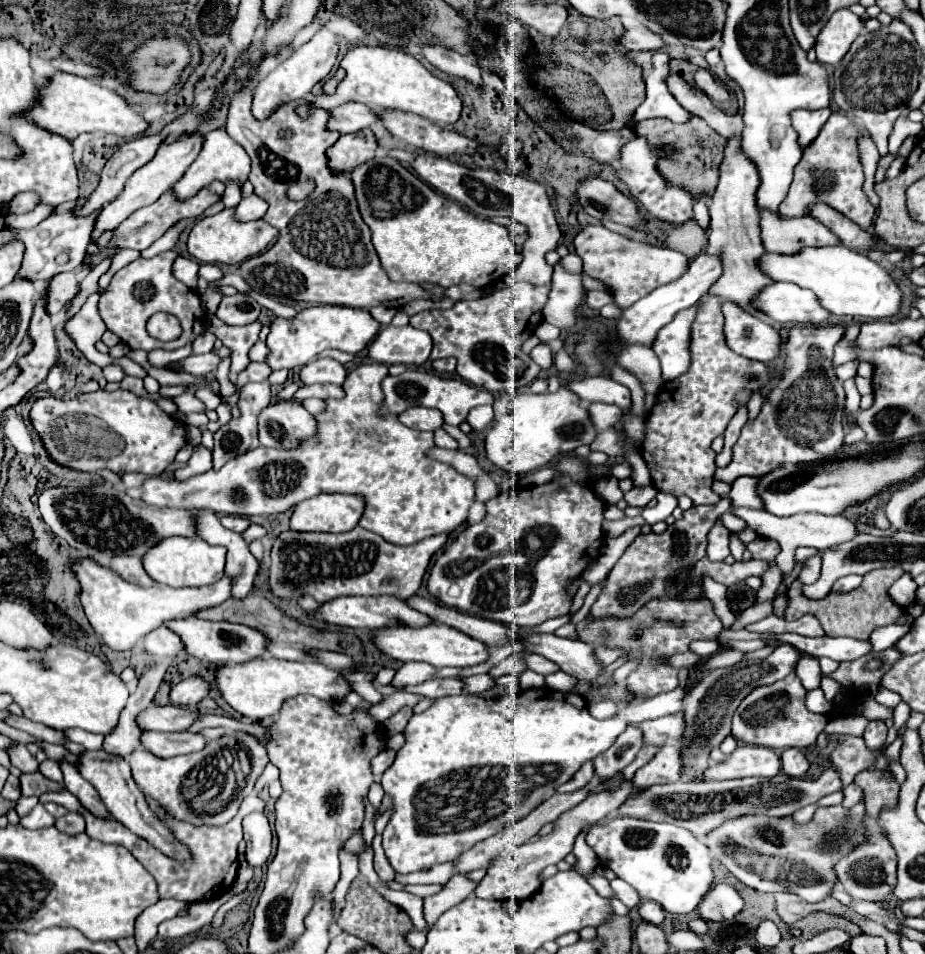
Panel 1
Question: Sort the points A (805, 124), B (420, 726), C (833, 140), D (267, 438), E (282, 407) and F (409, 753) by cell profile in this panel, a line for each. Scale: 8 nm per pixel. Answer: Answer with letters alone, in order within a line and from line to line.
A
B F
C
D E

